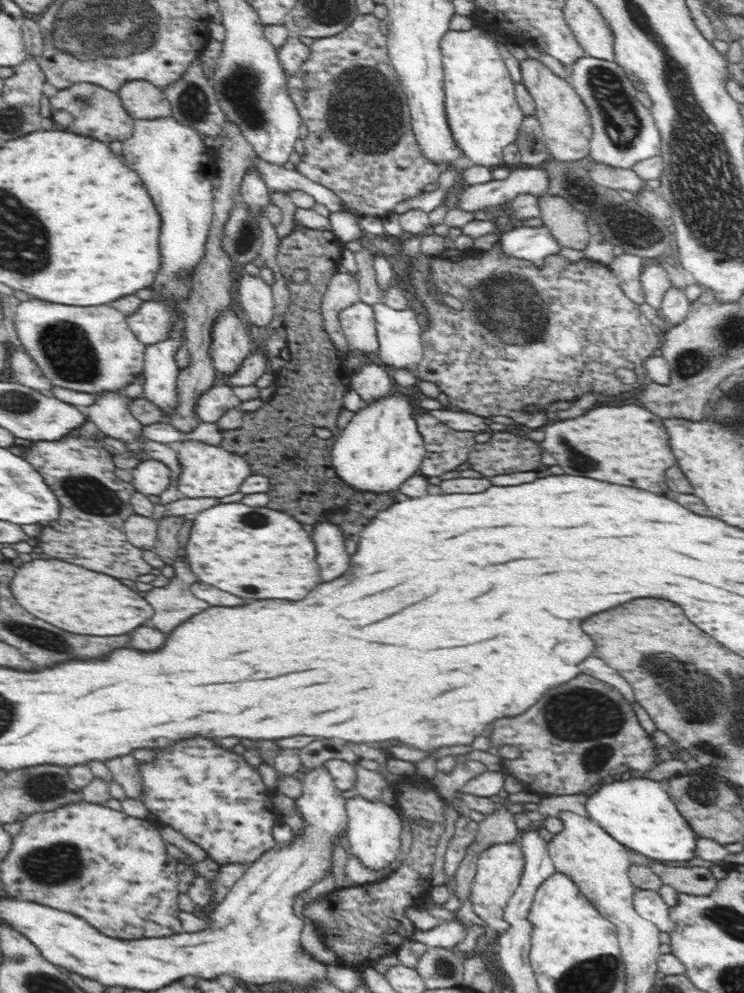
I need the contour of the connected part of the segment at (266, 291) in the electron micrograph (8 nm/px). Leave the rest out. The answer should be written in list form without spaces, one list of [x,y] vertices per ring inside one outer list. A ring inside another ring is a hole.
[[[241,272],[236,279],[235,292],[249,324],[264,328],[276,321],[271,286],[258,275]]]

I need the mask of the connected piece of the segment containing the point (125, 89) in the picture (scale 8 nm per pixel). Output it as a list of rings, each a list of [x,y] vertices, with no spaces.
[[[147,80],[125,82],[117,93],[133,119],[152,120],[171,115],[171,104],[164,91]]]

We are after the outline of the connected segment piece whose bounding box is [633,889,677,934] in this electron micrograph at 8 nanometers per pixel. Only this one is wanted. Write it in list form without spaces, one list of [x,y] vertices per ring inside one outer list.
[[[638,889],[633,899],[636,913],[646,921],[652,922],[662,932],[672,934],[677,923],[669,916],[670,908],[657,891]]]

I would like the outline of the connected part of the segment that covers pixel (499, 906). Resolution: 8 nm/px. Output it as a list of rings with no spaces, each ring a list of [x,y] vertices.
[[[517,841],[508,844],[492,844],[478,856],[475,880],[471,890],[474,913],[487,923],[486,927],[489,930],[495,930],[497,934],[508,930],[509,926],[503,926],[498,920],[503,919],[503,912],[520,885],[524,863],[524,855]]]

